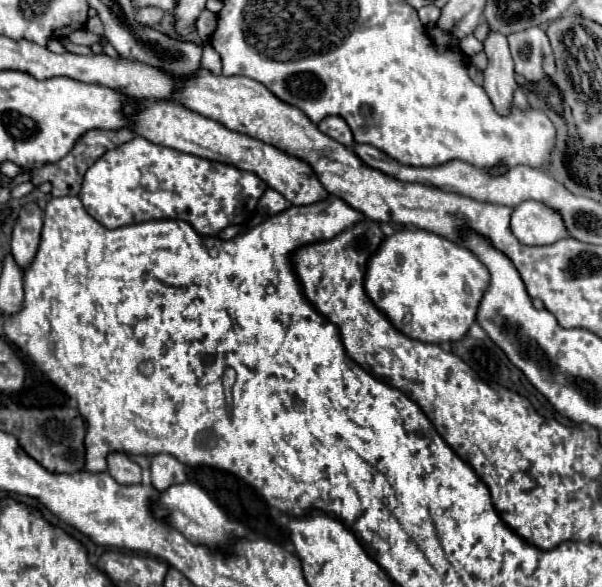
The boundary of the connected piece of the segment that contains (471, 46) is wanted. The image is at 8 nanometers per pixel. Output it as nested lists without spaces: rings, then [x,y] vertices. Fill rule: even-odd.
[[[467,36],[465,40],[461,40],[461,46],[459,46],[467,56],[473,56],[477,52],[483,50],[483,42],[479,42],[475,36]]]

